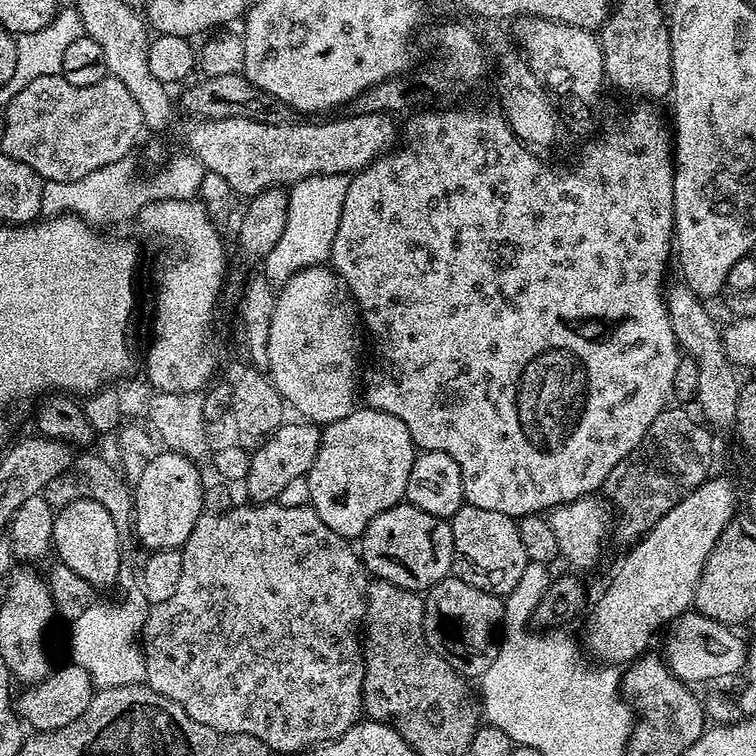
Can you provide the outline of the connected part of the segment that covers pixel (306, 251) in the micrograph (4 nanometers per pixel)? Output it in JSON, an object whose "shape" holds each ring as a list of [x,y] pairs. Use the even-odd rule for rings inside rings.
{"shape":[[[322,174],[321,176],[307,176],[305,180],[291,185],[288,192],[288,217],[286,228],[282,230],[282,236],[274,245],[274,250],[264,257],[262,261],[262,274],[272,286],[283,286],[295,272],[304,268],[315,268],[323,265],[332,255],[334,246],[334,234],[338,234],[338,222],[342,218],[342,202],[346,202],[346,190],[348,189],[348,176],[338,174]]]}

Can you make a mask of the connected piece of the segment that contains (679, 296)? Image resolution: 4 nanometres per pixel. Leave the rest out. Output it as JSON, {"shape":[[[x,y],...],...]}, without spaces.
{"shape":[[[682,282],[677,284],[674,287],[671,285],[665,291],[665,300],[677,345],[685,355],[693,357],[698,366],[698,390],[695,403],[700,404],[701,410],[704,411],[705,418],[703,417],[703,419],[709,425],[735,425],[742,380],[739,380],[734,374],[735,367],[725,354],[721,329],[719,326],[717,328],[713,318],[703,305],[705,303],[690,291],[686,284]]]}

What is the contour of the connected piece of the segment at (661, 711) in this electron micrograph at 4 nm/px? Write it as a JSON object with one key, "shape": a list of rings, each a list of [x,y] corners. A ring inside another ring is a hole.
{"shape":[[[645,654],[629,663],[622,676],[623,695],[638,713],[631,736],[644,738],[644,730],[706,730],[706,708],[701,697],[699,700],[692,693],[695,691],[678,679],[659,655],[652,655]]]}

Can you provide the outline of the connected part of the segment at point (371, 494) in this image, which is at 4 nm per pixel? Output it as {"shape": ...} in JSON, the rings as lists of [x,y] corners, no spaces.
{"shape":[[[357,407],[349,416],[334,421],[321,431],[320,449],[307,475],[310,506],[318,518],[322,518],[322,522],[326,522],[326,526],[330,526],[330,530],[339,536],[359,538],[363,536],[366,526],[378,518],[378,514],[390,510],[405,499],[410,470],[417,455],[418,449],[410,438],[410,430],[406,430],[398,418],[379,412],[377,408]]]}

